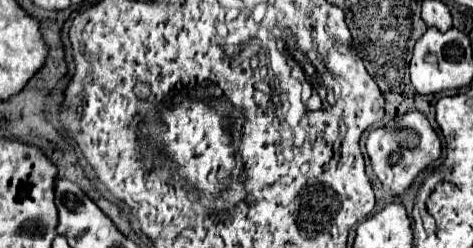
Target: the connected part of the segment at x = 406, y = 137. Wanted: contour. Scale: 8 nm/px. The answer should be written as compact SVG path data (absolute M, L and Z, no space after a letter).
M407 111L383 127L371 131L367 135L365 149L371 159L373 173L379 177L383 187L395 195L407 191L415 177L441 157L441 141L421 111Z

